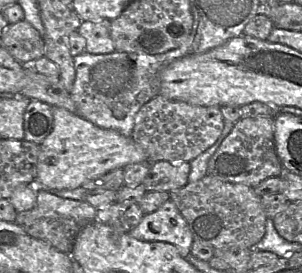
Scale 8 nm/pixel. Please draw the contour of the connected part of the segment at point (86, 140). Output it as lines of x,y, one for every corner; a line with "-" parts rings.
64,108
52,109
53,129
40,144
37,175
34,180
38,188
48,191
72,190
112,170
147,161
145,152
132,137
126,137
116,130
100,128

